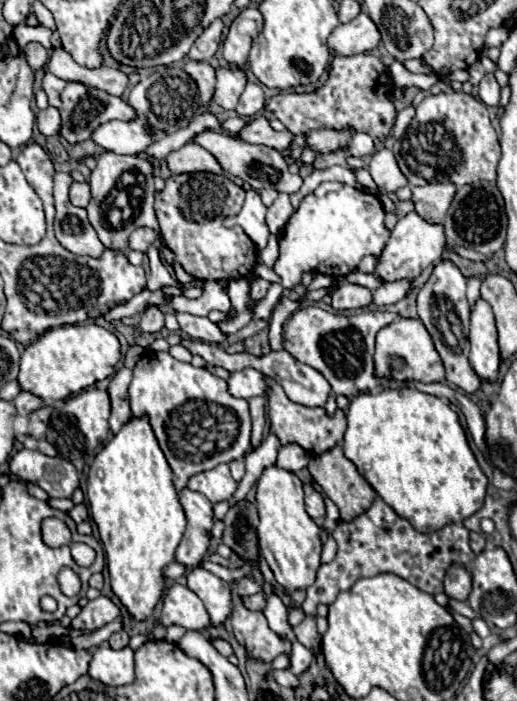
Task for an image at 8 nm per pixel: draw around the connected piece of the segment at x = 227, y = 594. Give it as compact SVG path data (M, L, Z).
M193 568L187 574L187 588L203 600L207 610L215 610L215 626L221 626L227 620L231 614L231 588L227 582L205 568Z

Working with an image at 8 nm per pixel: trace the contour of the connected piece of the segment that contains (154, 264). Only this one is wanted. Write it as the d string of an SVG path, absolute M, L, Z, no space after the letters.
M151 244L151 248L147 250L147 256L149 256L149 262L151 262L151 274L149 274L149 280L147 280L147 288L159 290L163 286L175 286L177 282L171 278L171 274L163 266L163 262L159 258L159 250L157 250L155 244Z

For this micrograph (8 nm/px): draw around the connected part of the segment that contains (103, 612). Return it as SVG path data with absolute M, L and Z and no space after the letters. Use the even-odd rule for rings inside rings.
M99 596L95 600L89 600L89 604L81 610L81 614L73 618L71 626L95 630L113 622L117 616L119 616L119 608L107 596Z

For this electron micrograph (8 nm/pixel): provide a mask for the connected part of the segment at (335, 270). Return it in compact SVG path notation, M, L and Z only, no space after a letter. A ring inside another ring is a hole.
M343 186L337 192L329 192L323 198L305 196L299 210L291 216L283 240L279 242L279 260L275 272L281 276L285 288L293 288L301 282L301 274L307 270L321 272L333 278L347 276L355 270L359 260L367 254L379 254L391 230L385 226L385 210L375 194L361 192L353 186Z

